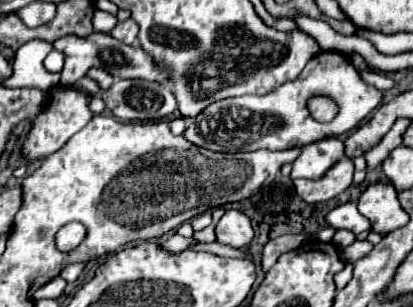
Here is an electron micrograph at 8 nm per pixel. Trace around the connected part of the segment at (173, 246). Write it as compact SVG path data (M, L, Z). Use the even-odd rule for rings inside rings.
M176 233L170 237L167 242L163 243L161 247L167 251L178 253L195 244L198 244L198 241L196 241L193 237L185 238Z

